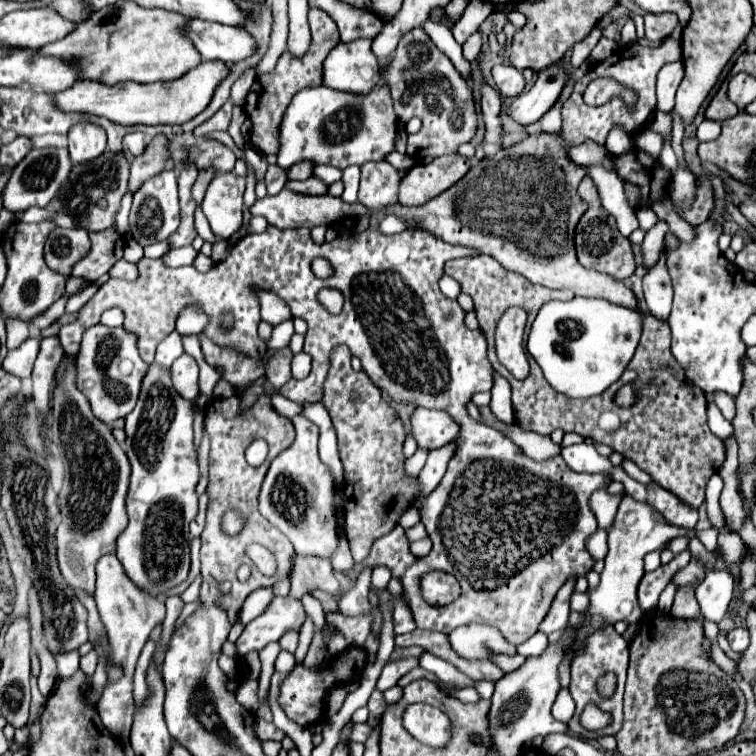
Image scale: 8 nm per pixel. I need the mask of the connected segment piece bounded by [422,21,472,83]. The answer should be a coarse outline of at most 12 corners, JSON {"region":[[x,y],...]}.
{"region":[[426,21],[422,29],[470,83],[470,61],[446,25]]}

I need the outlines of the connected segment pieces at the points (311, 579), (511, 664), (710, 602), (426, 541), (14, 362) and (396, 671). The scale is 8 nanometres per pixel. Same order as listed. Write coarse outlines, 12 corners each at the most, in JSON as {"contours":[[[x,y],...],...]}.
{"contours":[[[294,557],[292,589],[302,599],[310,589],[326,585],[340,593],[330,561],[322,557]],[[494,655],[492,663],[500,669],[516,671],[526,657]],[[710,569],[696,589],[706,619],[726,615],[736,575]],[[430,537],[410,543],[410,551],[416,557],[428,555],[432,549]],[[30,337],[6,355],[2,367],[20,379],[32,373],[40,339]],[[418,657],[388,661],[376,687],[394,687],[398,679],[414,667]]]}

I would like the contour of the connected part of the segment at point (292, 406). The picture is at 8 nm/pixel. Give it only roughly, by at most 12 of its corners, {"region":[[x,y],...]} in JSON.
{"region":[[272,395],[272,407],[288,419],[300,413],[300,405]]}

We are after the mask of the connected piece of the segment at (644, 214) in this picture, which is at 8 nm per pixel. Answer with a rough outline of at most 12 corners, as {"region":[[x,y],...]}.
{"region":[[638,209],[640,229],[648,231],[658,223],[652,209]]}

